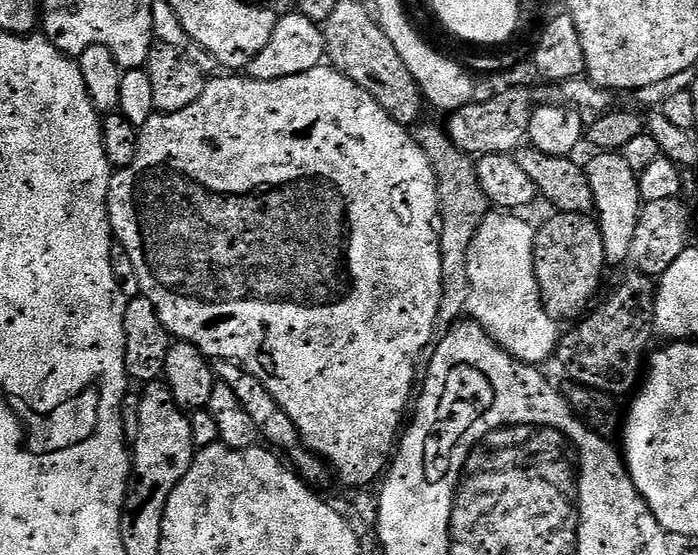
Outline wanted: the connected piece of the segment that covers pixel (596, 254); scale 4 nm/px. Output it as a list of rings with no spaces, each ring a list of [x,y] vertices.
[[[556,212],[552,216],[536,232],[535,278],[546,314],[566,324],[585,313],[586,304],[598,290],[607,260],[599,224],[591,215]]]

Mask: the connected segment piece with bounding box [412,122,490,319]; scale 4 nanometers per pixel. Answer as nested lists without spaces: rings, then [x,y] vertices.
[[[427,122],[413,129],[413,136],[432,164],[439,186],[440,204],[440,253],[442,254],[443,299],[440,313],[447,319],[454,317],[467,305],[465,294],[468,282],[468,252],[477,236],[477,230],[490,211],[490,203],[479,185],[477,170],[473,157],[467,152],[458,150],[449,139],[443,127],[438,128]]]

